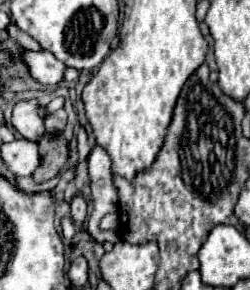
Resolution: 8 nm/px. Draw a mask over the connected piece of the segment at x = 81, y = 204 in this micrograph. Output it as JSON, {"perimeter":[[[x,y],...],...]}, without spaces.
{"perimeter":[[[75,196],[75,198],[73,198],[73,202],[71,202],[71,216],[73,216],[73,220],[75,220],[77,224],[81,224],[81,222],[85,220],[87,208],[88,203],[85,202],[83,196]]]}

